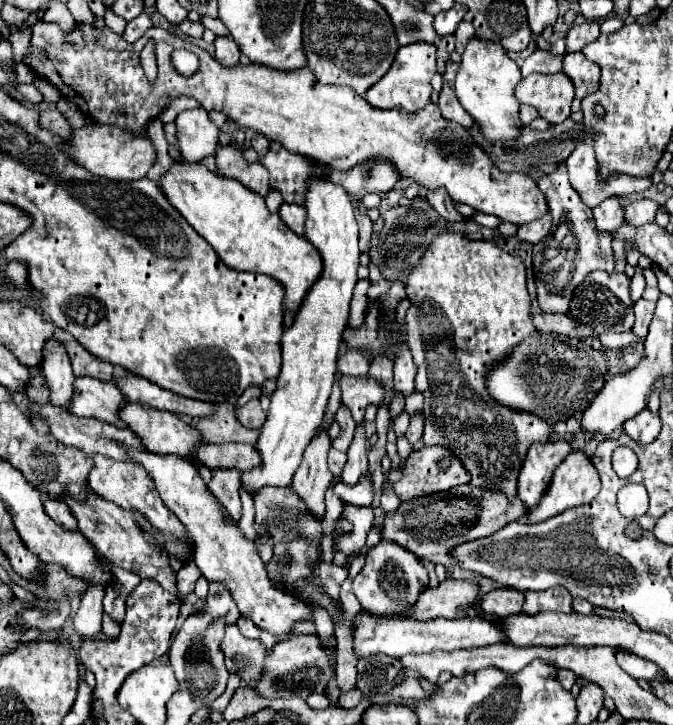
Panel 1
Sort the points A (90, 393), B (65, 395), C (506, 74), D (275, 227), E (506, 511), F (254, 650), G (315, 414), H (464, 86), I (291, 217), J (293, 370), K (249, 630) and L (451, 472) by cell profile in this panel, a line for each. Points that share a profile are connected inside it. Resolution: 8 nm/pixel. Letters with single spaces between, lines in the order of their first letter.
A
B
C H
D
E
F
G J
I
K
L

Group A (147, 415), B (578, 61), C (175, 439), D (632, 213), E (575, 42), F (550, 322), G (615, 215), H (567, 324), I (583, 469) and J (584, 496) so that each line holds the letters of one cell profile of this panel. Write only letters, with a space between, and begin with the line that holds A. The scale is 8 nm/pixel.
A C
B
D
E
F H
G
I J

